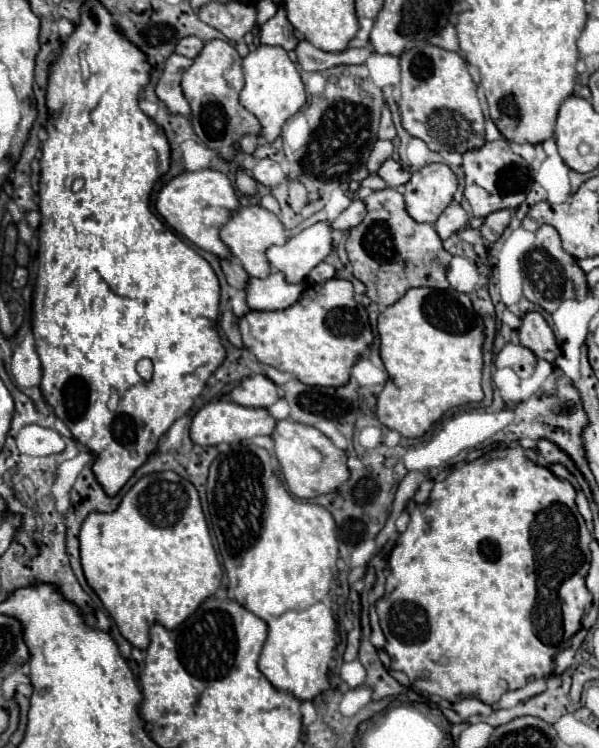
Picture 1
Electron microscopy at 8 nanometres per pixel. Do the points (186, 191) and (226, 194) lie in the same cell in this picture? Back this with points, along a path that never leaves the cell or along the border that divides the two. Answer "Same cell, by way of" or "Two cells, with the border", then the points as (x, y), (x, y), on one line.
Same cell, by way of (188, 190), (210, 175)

